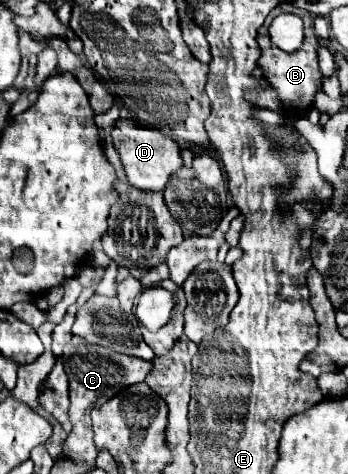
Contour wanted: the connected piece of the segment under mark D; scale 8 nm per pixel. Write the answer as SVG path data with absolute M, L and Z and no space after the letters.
M118 120L112 130L112 142L114 148L120 152L128 182L136 188L160 192L168 184L170 176L182 168L182 154L178 144L162 132L154 128L144 128L134 120Z

